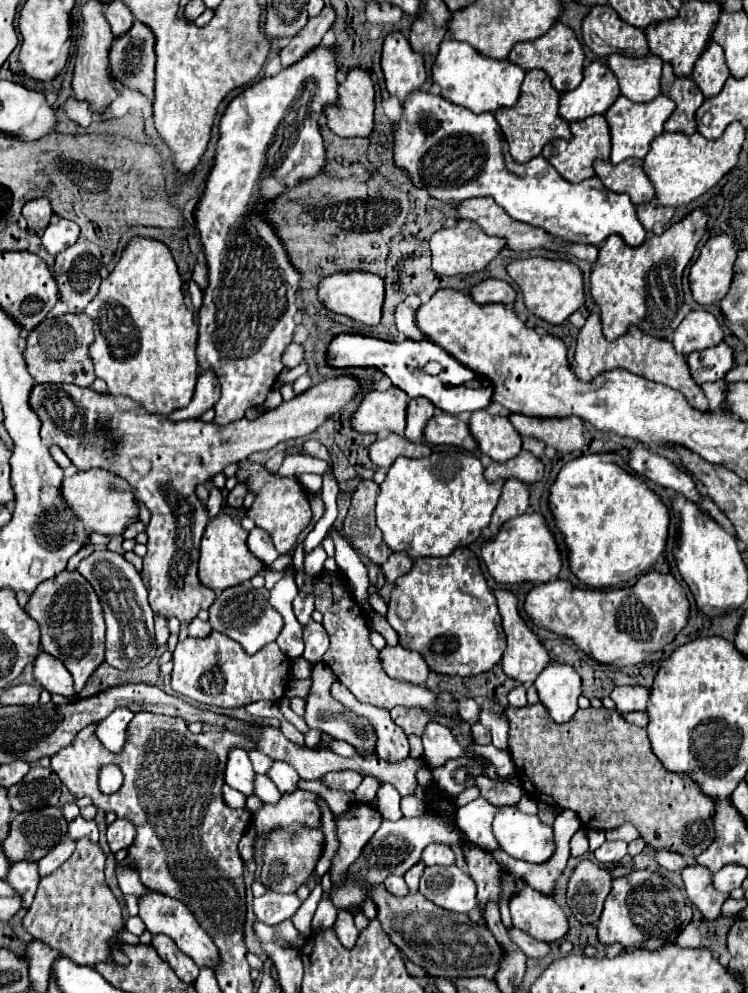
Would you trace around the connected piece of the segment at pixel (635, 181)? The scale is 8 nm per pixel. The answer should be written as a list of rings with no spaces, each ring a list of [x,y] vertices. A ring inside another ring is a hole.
[[[626,159],[618,165],[610,161],[594,161],[594,171],[610,191],[630,195],[632,203],[648,203],[654,197],[654,187],[642,171],[642,159]]]

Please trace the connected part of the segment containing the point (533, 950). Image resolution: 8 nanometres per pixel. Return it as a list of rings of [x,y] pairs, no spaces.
[[[510,927],[510,929],[508,929],[508,935],[510,935],[510,939],[524,951],[526,957],[544,957],[544,955],[548,955],[548,951],[550,951],[550,945],[548,945],[548,943],[536,941],[536,939],[532,939],[530,935],[526,935],[524,931],[520,931],[520,929],[516,929],[516,927]]]

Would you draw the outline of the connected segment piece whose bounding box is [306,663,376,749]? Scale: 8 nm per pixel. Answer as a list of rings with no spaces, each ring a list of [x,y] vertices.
[[[318,663],[314,669],[312,669],[312,691],[306,699],[306,725],[308,727],[314,727],[314,729],[322,729],[324,733],[336,737],[336,739],[342,739],[350,745],[354,745],[356,749],[374,749],[376,747],[376,733],[374,729],[370,727],[370,723],[358,715],[354,715],[352,711],[348,709],[342,709],[340,703],[336,703],[332,697],[330,697],[330,685],[336,681],[334,679],[334,673],[328,665],[324,663]]]

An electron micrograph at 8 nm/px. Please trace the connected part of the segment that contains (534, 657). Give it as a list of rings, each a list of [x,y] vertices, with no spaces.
[[[504,587],[494,589],[494,597],[498,601],[498,611],[500,611],[500,617],[502,617],[502,627],[504,627],[506,639],[508,639],[508,647],[504,651],[504,657],[502,657],[502,669],[504,669],[506,675],[514,677],[520,683],[526,683],[526,681],[532,683],[536,679],[536,675],[546,667],[546,663],[550,663],[548,651],[540,643],[538,635],[522,619],[520,611],[518,611],[518,597],[510,589],[504,589]]]

